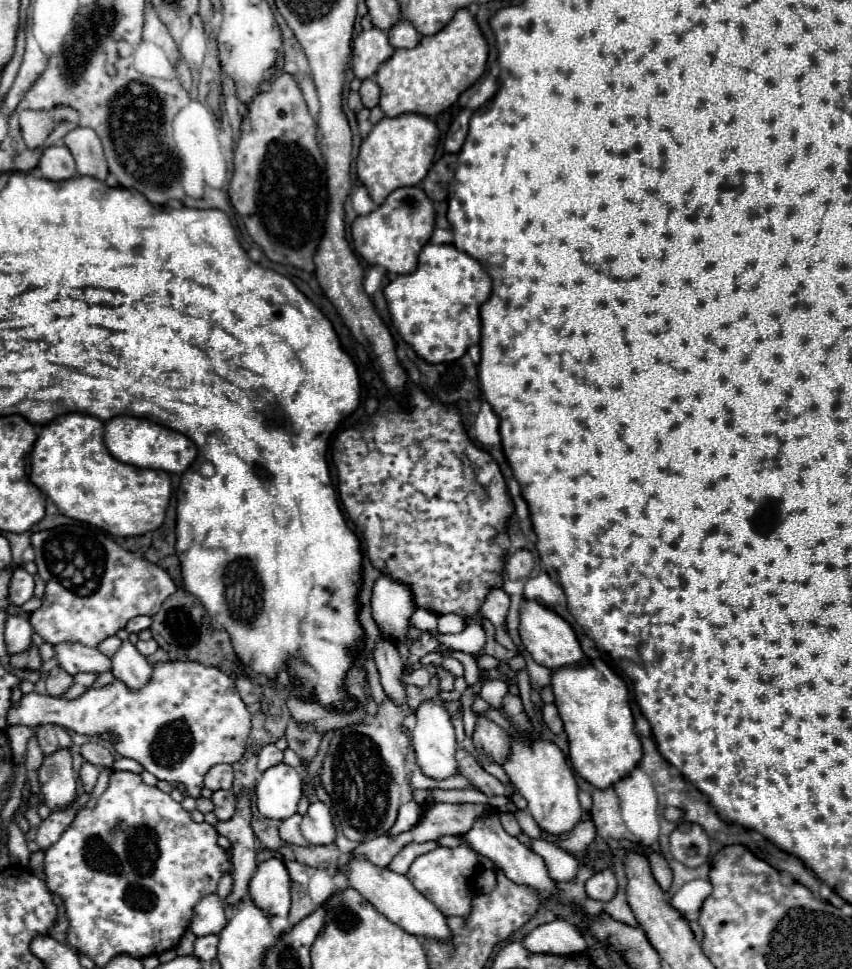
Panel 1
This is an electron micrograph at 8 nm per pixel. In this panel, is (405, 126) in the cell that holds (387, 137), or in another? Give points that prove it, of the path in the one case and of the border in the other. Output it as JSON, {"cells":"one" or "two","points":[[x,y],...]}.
{"cells":"one","points":[[402,137]]}

